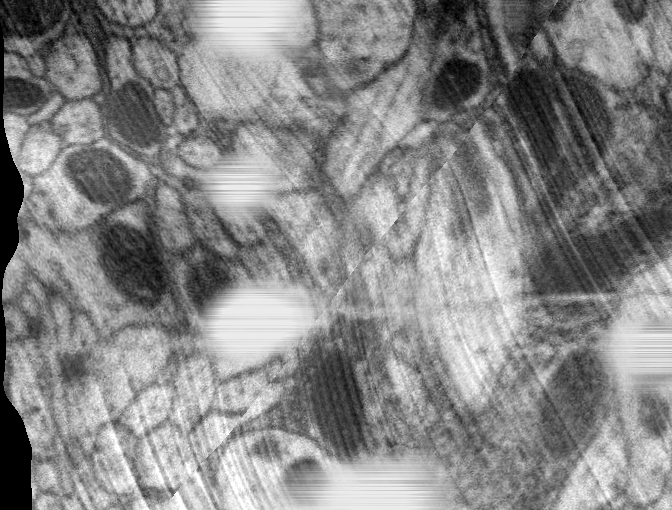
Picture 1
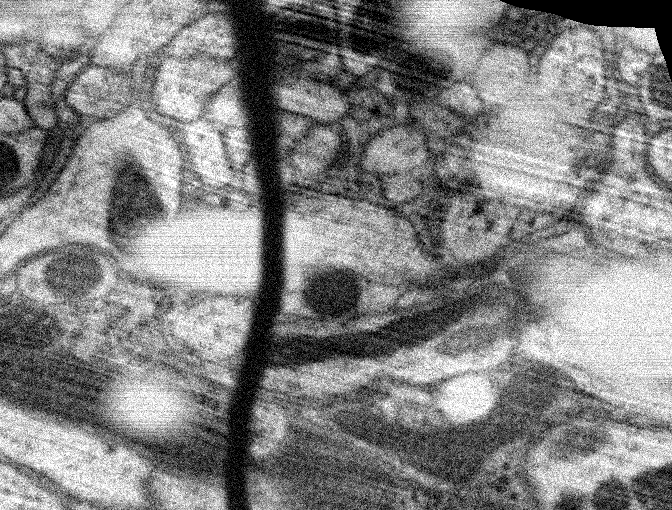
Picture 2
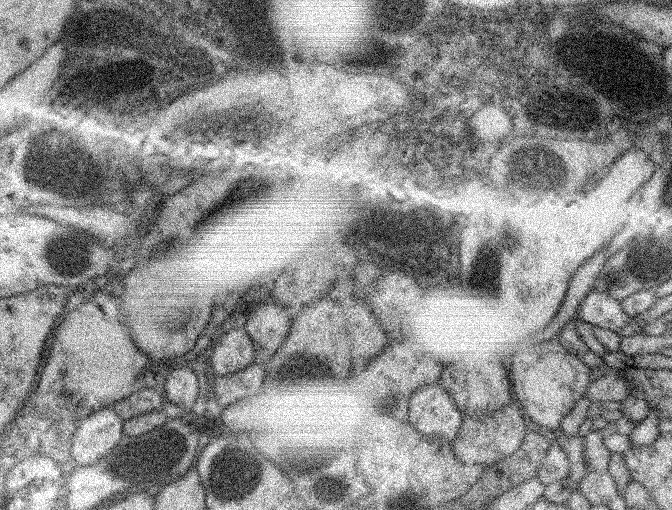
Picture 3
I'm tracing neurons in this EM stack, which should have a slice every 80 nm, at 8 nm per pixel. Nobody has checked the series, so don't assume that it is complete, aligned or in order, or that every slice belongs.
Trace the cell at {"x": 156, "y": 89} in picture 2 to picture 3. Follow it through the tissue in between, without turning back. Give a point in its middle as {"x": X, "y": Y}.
{"x": 479, "y": 384}

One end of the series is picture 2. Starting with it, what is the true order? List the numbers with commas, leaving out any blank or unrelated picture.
2, 1, 3

